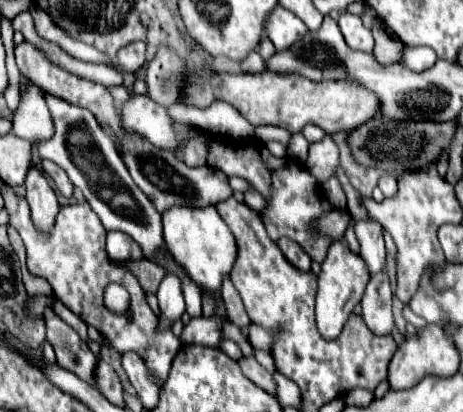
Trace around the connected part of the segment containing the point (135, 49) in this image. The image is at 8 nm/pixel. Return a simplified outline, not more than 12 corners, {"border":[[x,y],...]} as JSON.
{"border":[[146,43],[122,47],[116,63],[122,71],[136,73],[146,63]]}

